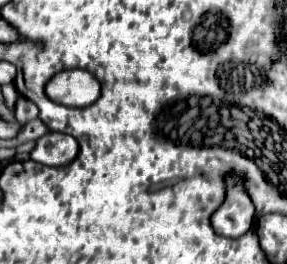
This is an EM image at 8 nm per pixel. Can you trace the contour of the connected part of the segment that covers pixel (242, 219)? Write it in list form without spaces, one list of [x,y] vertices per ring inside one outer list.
[[[226,174],[226,200],[211,216],[211,225],[220,236],[238,238],[252,226],[254,206],[242,188],[242,180],[234,174]]]

